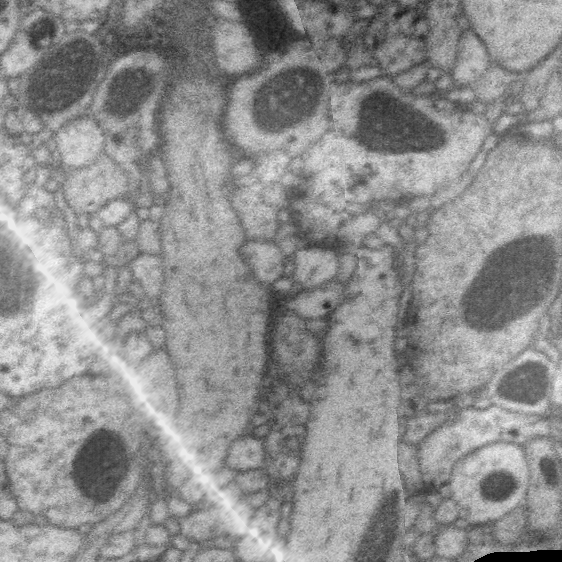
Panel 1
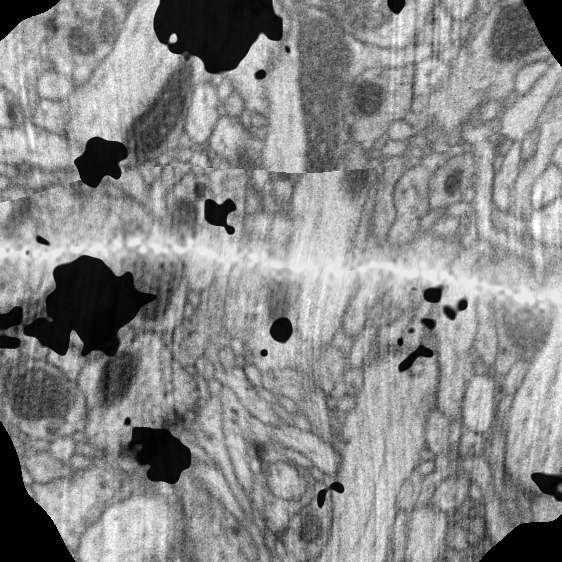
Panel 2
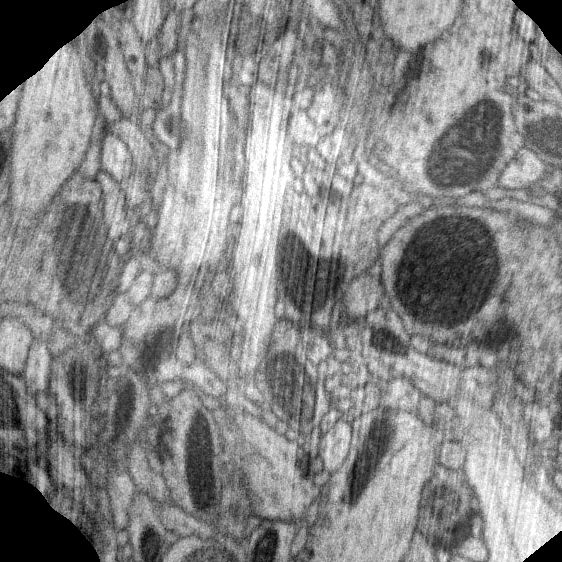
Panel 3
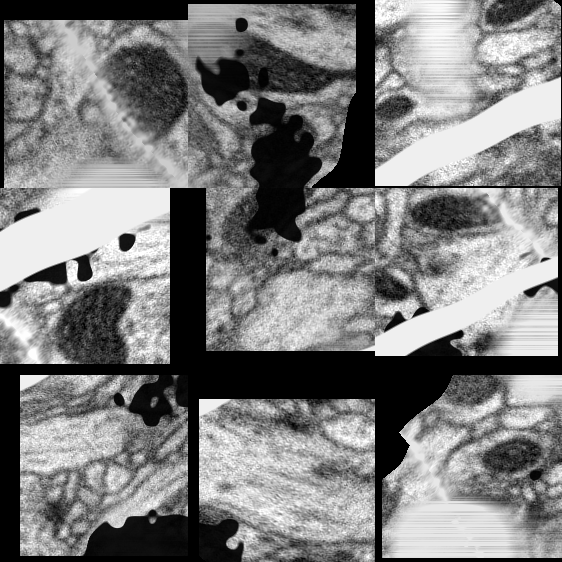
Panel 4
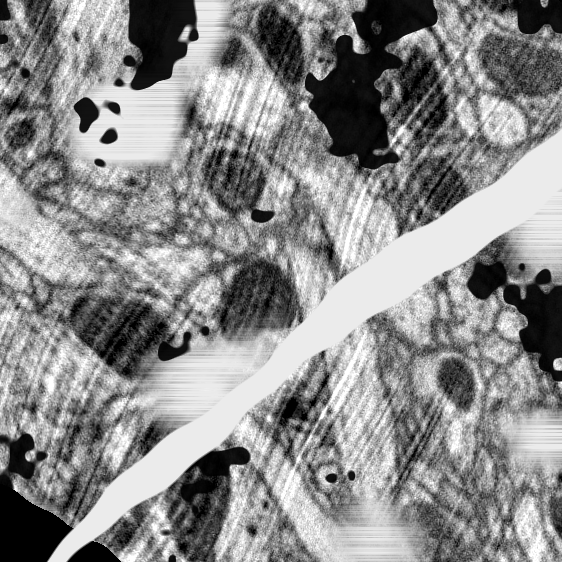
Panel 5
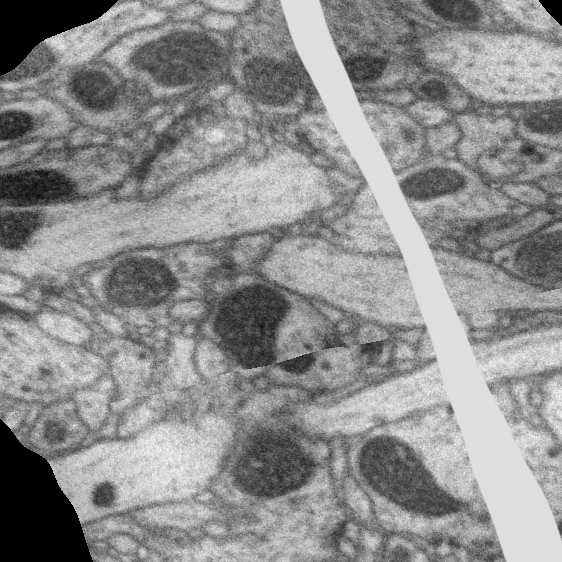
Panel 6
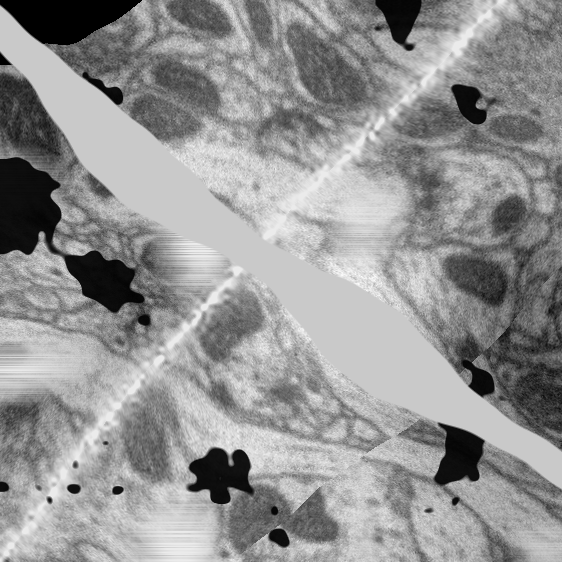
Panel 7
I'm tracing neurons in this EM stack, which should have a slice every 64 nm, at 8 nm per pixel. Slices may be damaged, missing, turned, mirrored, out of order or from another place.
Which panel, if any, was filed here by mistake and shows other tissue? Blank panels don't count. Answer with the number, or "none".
1

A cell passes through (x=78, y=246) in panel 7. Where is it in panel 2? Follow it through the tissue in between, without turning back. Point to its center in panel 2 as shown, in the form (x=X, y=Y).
(x=202, y=115)

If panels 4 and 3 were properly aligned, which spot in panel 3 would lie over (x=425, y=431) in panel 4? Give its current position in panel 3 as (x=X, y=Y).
(x=35, y=455)

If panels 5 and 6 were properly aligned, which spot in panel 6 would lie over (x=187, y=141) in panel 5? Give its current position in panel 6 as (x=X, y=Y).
(x=78, y=308)

